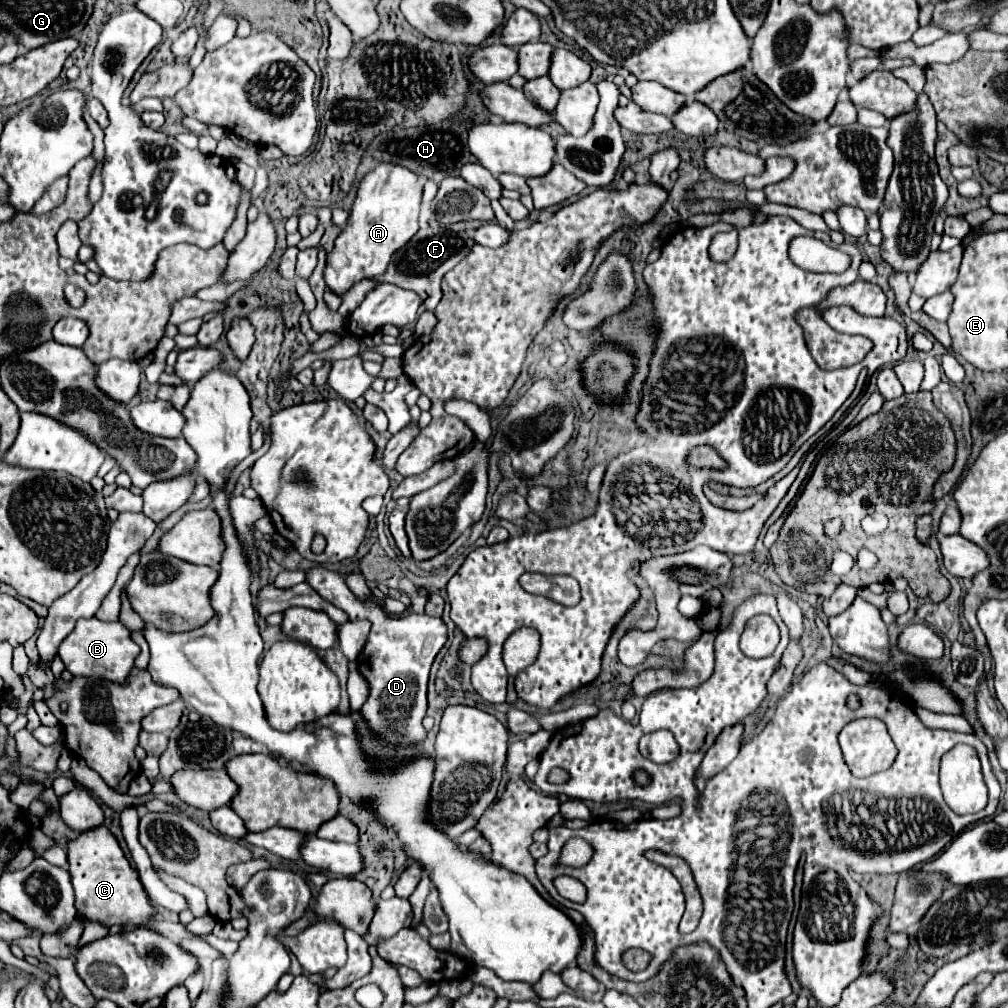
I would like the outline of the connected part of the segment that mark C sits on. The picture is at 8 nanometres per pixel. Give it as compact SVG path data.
M106 826L78 834L68 842L68 864L76 892L76 910L80 920L98 920L100 924L120 924L126 932L144 926L156 916L156 906L148 898L136 868L126 860L118 840Z

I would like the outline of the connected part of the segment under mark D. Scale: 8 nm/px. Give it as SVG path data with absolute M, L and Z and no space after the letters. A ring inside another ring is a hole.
M322 566L306 570L306 582L328 602L338 606L348 614L350 620L370 620L372 630L364 650L358 656L358 670L370 686L370 696L360 708L360 716L366 722L368 730L382 738L394 750L414 746L426 740L426 730L422 718L426 716L426 688L428 674L436 654L448 640L446 624L442 618L432 618L428 614L406 614L390 616L378 604L362 604L354 592L348 588L342 574L332 572ZM410 708L414 710L410 714Z

